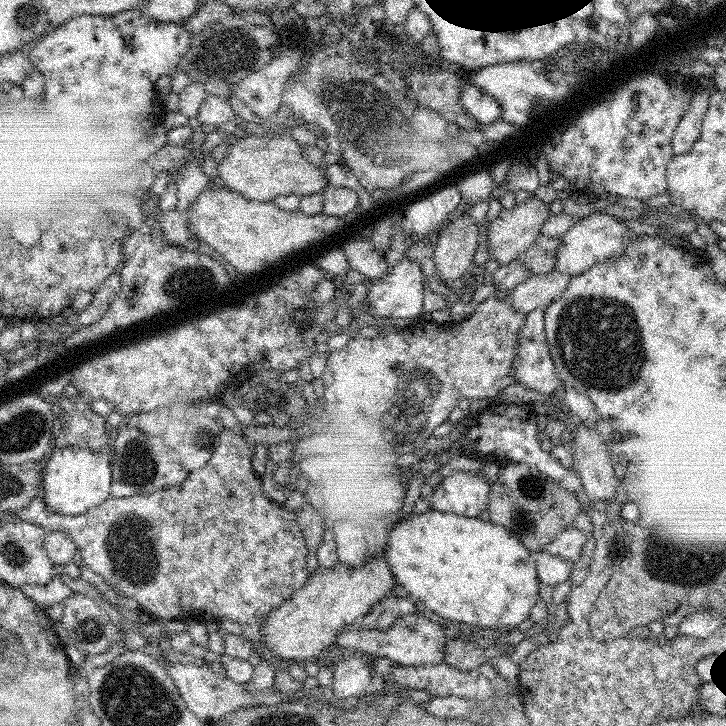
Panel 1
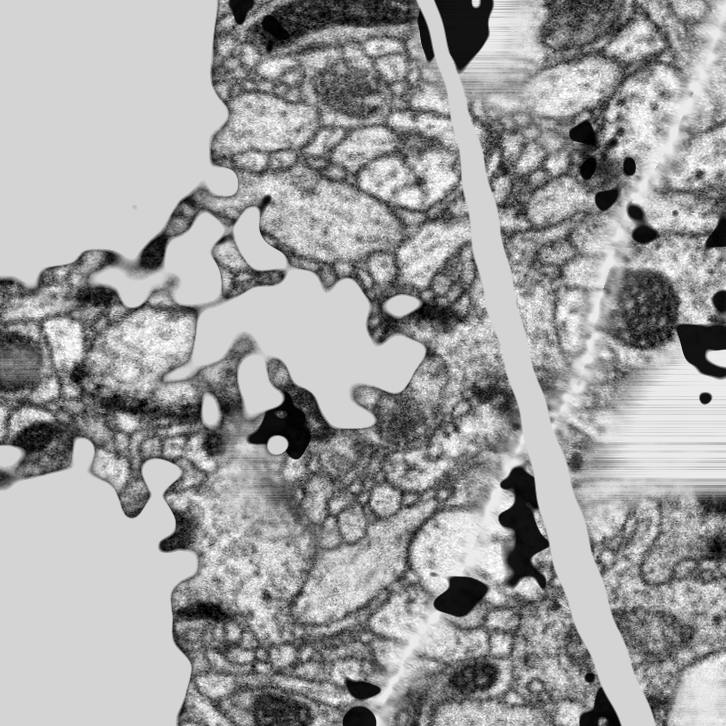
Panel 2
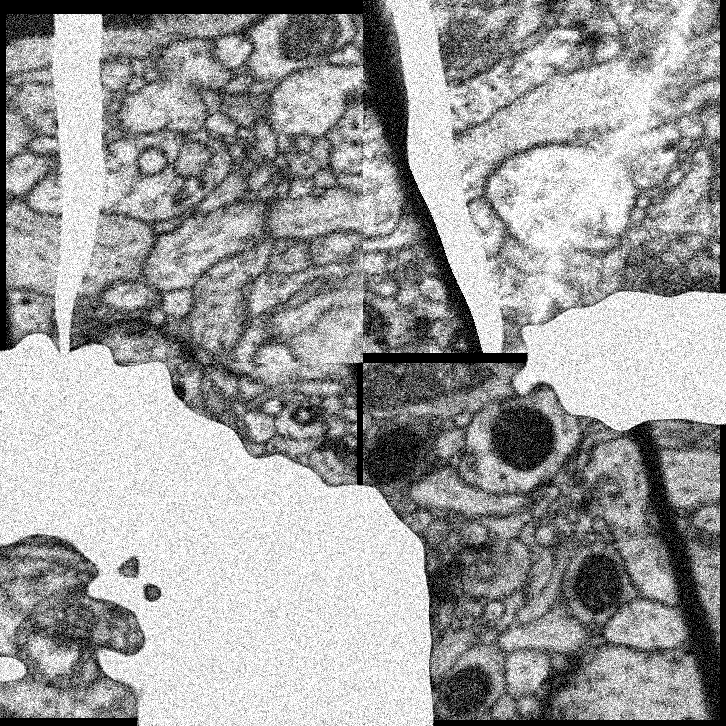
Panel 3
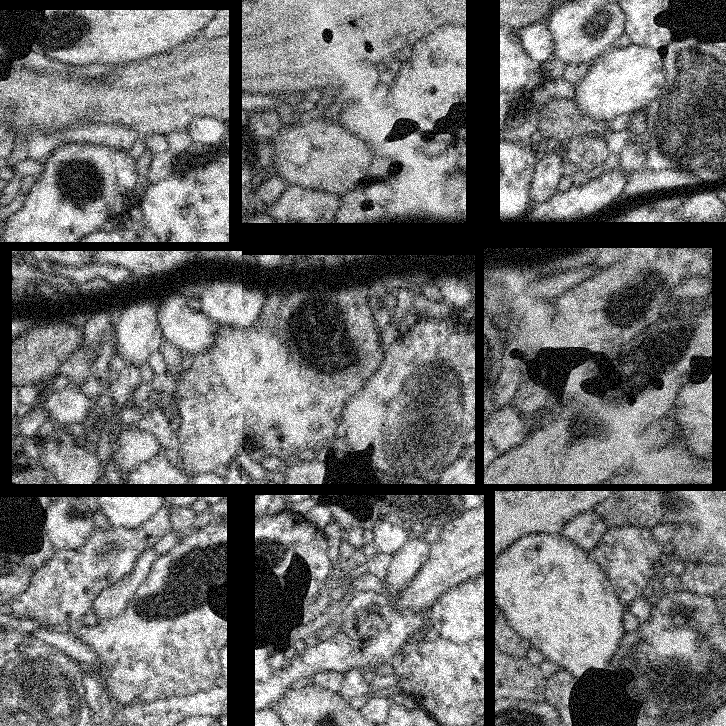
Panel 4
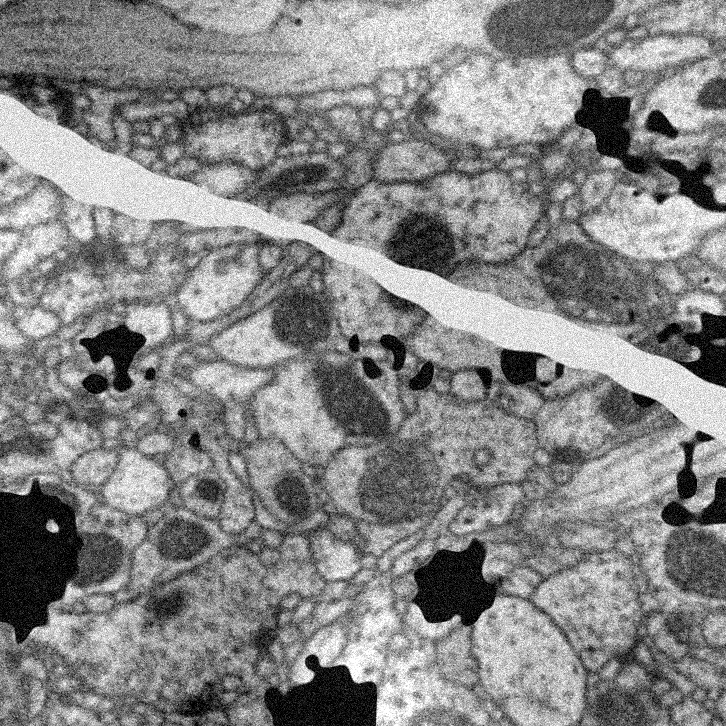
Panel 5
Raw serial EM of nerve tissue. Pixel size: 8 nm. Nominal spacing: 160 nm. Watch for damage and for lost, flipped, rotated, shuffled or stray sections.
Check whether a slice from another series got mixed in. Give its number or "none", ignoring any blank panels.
none

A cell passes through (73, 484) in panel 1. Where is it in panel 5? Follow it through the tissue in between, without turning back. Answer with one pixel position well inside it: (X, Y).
(141, 484)

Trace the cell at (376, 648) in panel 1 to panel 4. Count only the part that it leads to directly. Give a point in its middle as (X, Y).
(467, 611)

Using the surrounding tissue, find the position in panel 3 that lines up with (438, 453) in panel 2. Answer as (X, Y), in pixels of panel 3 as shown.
(495, 80)

